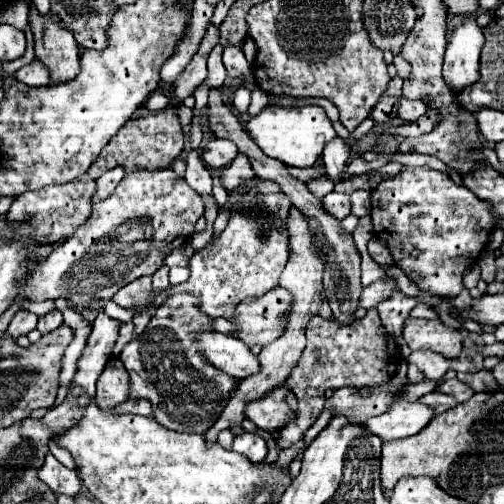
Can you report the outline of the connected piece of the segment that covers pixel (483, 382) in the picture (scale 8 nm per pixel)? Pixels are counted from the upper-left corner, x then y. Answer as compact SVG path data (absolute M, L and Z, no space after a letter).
M481 371L481 373L475 373L475 375L471 375L471 373L459 373L459 379L465 381L477 393L481 393L481 391L483 393L493 393L493 391L499 389L497 381L493 379L493 375L489 371Z

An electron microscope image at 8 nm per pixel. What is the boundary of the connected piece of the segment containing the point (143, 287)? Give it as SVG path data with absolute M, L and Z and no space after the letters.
M141 277L117 291L113 301L125 309L145 309L155 307L155 291L151 287L151 277Z

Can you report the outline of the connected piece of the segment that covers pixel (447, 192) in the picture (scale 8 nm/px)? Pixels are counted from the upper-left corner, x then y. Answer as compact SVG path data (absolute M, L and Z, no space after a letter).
M403 167L399 175L389 181L381 181L377 189L371 191L371 219L375 235L389 247L393 263L413 283L417 283L419 289L445 295L447 299L461 293L465 269L477 261L479 253L487 245L487 237L495 227L495 217L489 207L489 201L481 201L475 193L465 189L465 185L453 183L447 173L433 171L429 167Z

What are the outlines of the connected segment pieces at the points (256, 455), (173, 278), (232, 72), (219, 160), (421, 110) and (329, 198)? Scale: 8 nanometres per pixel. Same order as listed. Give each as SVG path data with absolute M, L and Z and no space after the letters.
M241 433L241 435L235 435L233 451L245 455L253 463L261 463L265 459L265 455L267 455L267 445L259 435Z
M170 267L169 269L169 282L170 285L179 284L187 281L189 278L189 269L184 267Z
M229 45L229 47L225 47L225 51L223 51L223 65L225 65L225 69L227 69L227 75L229 77L245 77L245 73L249 71L249 63L247 63L247 59L245 59L245 55L243 55L243 51L241 51L241 47L237 45L237 47L233 47L233 45Z
M213 139L203 151L203 161L213 169L227 167L237 157L237 145L229 139Z
M401 99L401 105L399 105L399 117L407 123L413 123L417 121L421 115L427 113L427 105L423 101L409 101L409 99Z
M329 193L323 197L323 205L327 209L327 213L331 213L337 219L345 219L347 215L351 215L351 199L345 193Z

